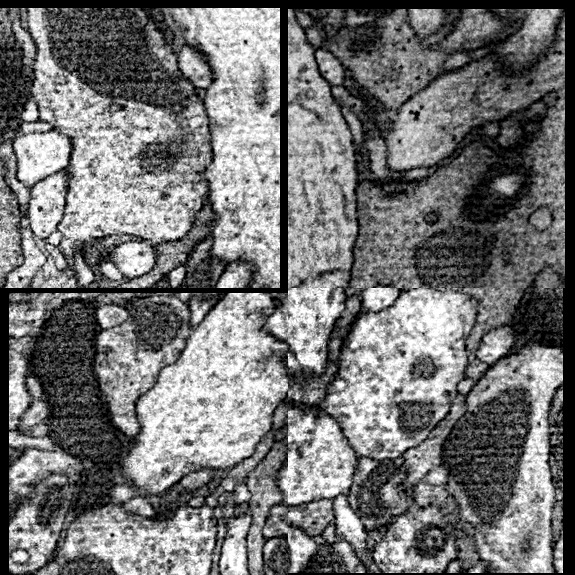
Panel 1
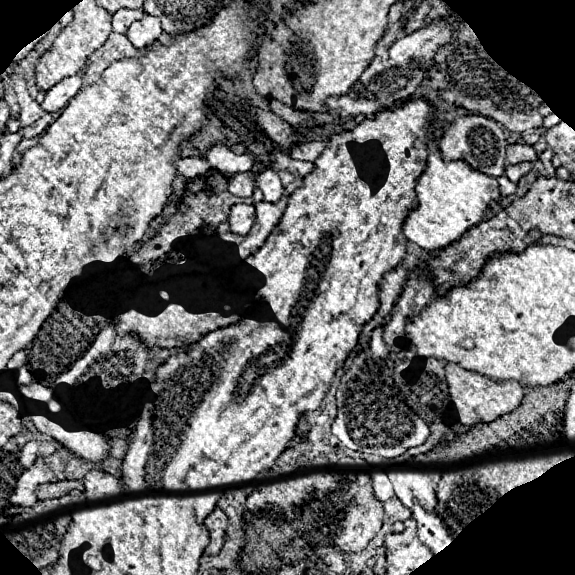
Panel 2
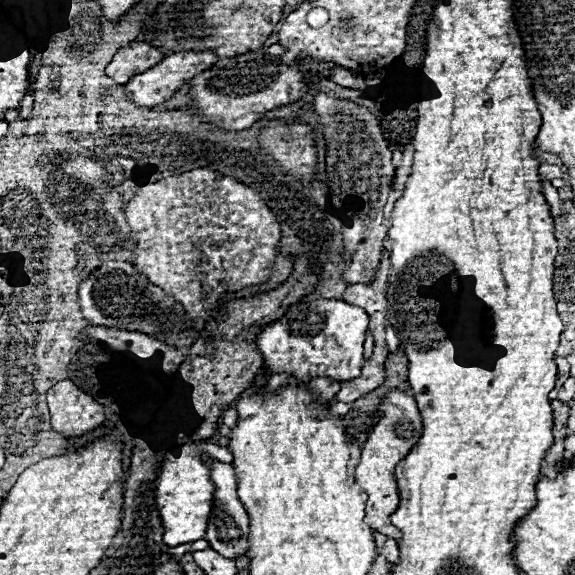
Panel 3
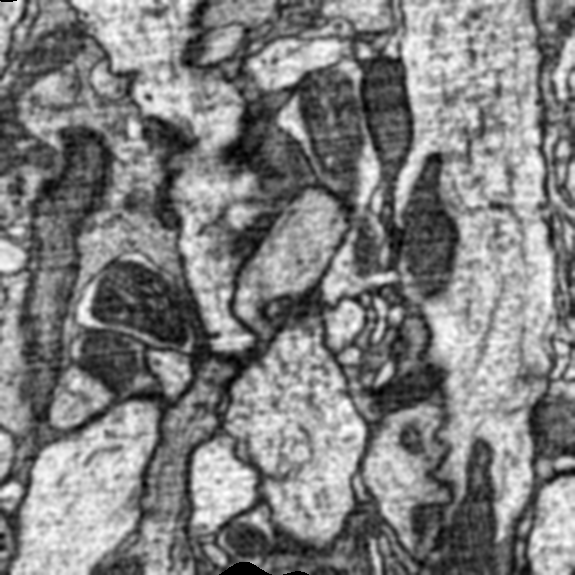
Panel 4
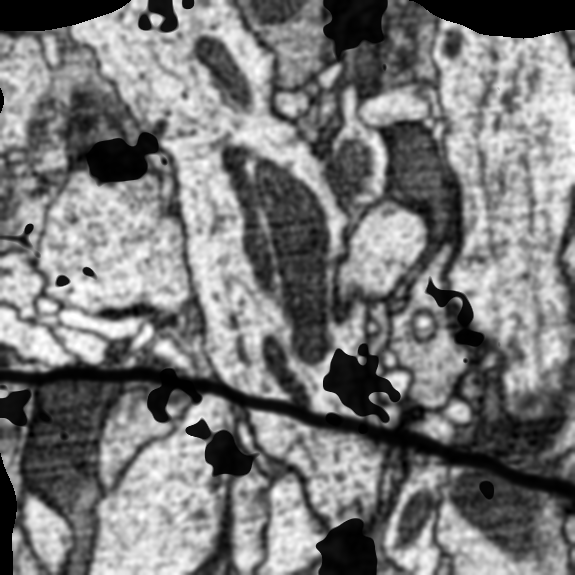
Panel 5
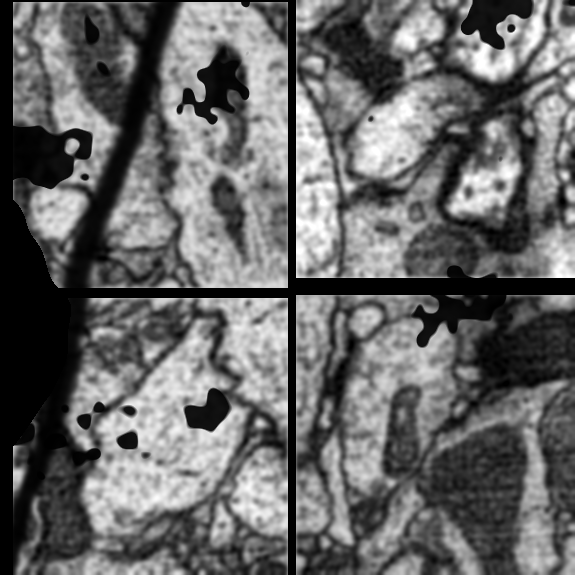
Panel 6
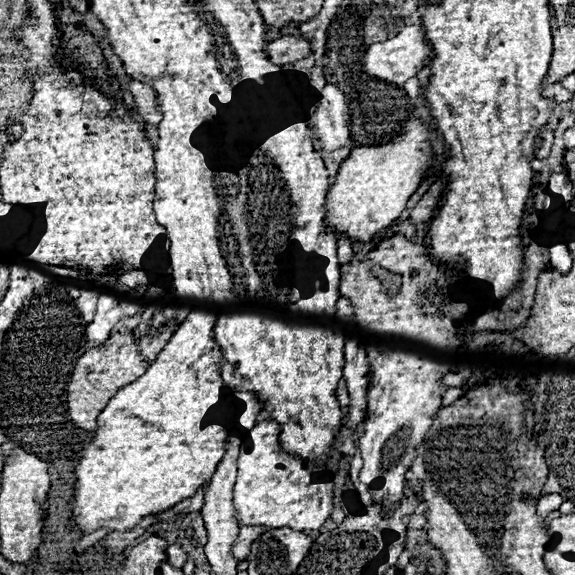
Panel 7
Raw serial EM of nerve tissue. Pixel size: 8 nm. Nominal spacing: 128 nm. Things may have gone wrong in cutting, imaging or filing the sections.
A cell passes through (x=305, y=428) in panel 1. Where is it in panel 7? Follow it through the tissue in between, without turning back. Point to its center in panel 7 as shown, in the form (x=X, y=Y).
(x=271, y=489)

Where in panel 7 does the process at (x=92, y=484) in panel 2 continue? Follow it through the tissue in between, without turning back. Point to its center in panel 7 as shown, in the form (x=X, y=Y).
(x=288, y=49)

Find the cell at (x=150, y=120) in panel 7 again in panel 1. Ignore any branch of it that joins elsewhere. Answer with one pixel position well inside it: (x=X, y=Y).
(x=198, y=72)

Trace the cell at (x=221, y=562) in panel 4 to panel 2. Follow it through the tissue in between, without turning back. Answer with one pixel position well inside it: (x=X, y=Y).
(x=515, y=171)

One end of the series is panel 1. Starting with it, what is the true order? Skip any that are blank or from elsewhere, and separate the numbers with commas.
1, 6, 7, 5, 2, 4, 3

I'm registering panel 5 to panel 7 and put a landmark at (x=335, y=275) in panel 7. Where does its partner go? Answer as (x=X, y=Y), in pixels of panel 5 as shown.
(x=368, y=306)

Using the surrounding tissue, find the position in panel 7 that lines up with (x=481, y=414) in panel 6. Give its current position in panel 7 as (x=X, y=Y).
(x=487, y=386)

